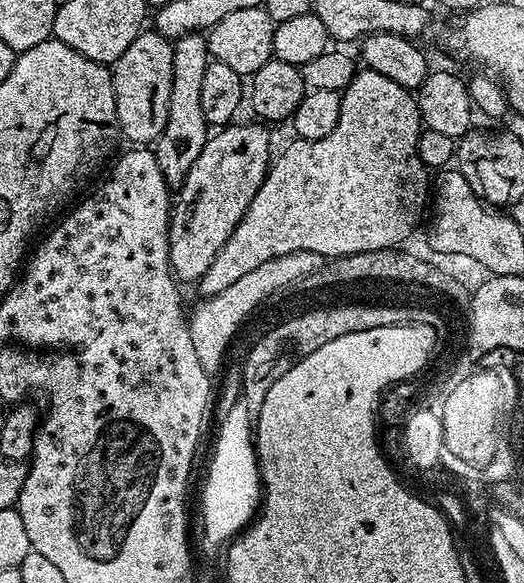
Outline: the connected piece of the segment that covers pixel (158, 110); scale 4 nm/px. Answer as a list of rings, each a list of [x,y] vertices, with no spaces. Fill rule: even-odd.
[[[144,29],[113,64],[115,108],[119,131],[135,145],[154,144],[169,117],[169,89],[173,87],[175,48],[172,40],[154,29]]]

